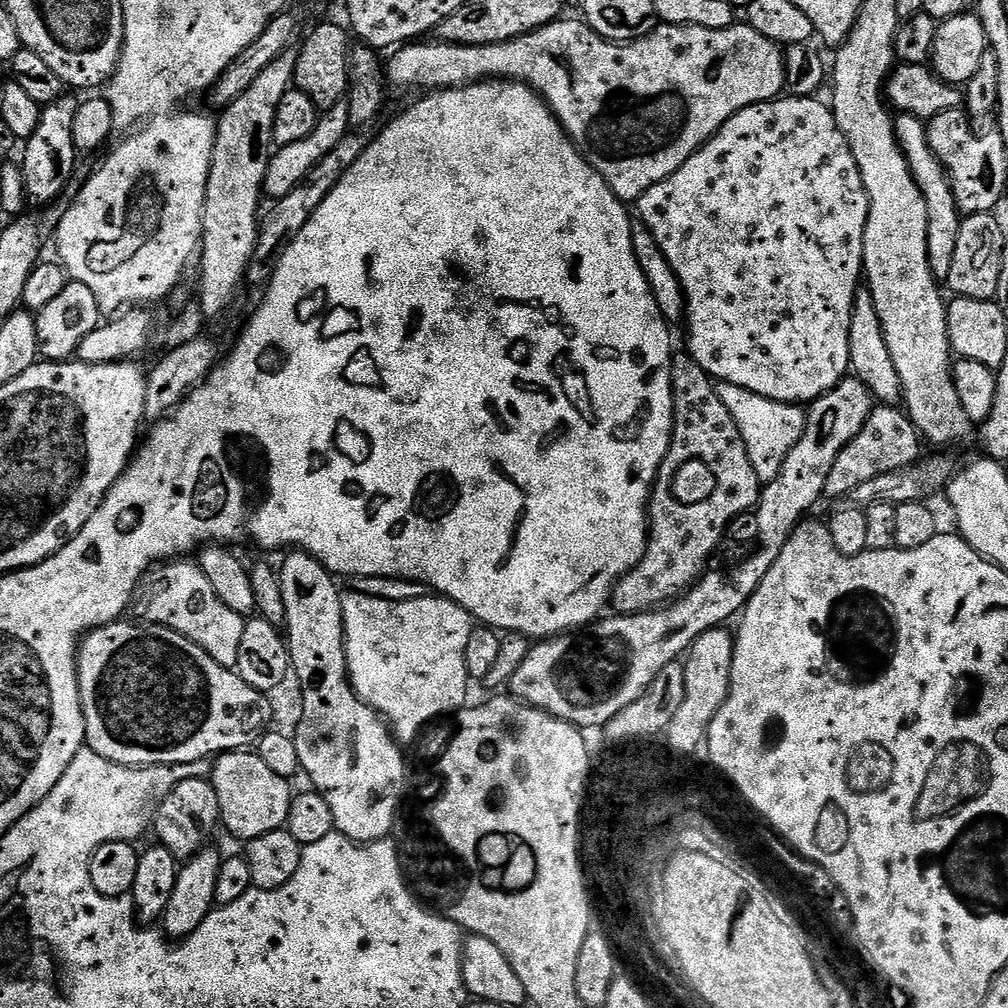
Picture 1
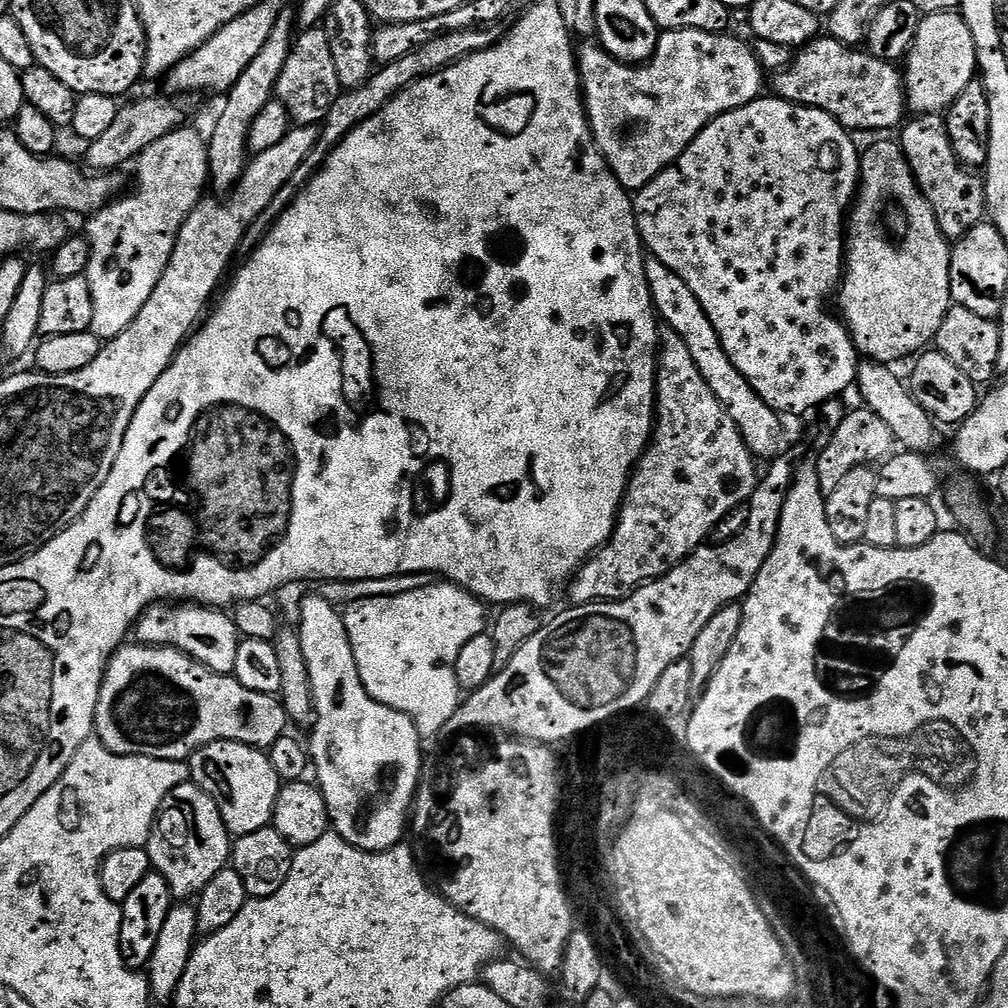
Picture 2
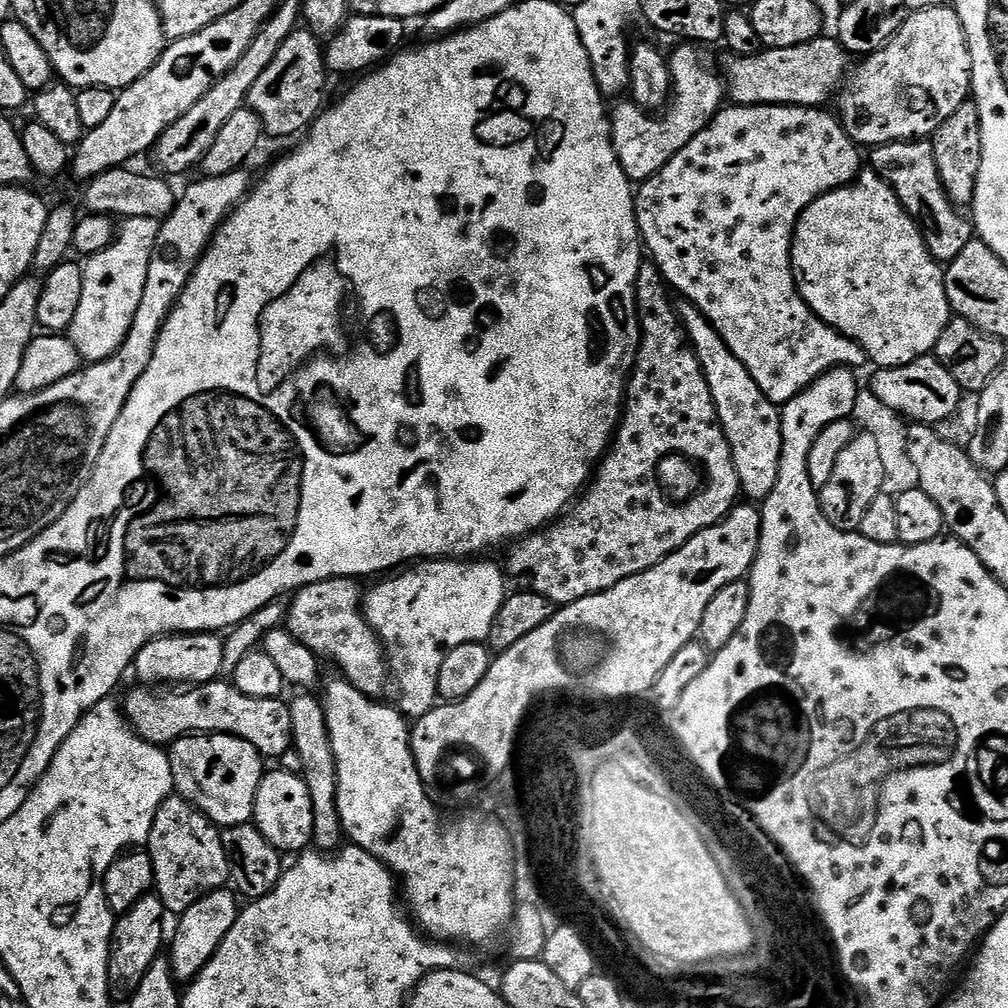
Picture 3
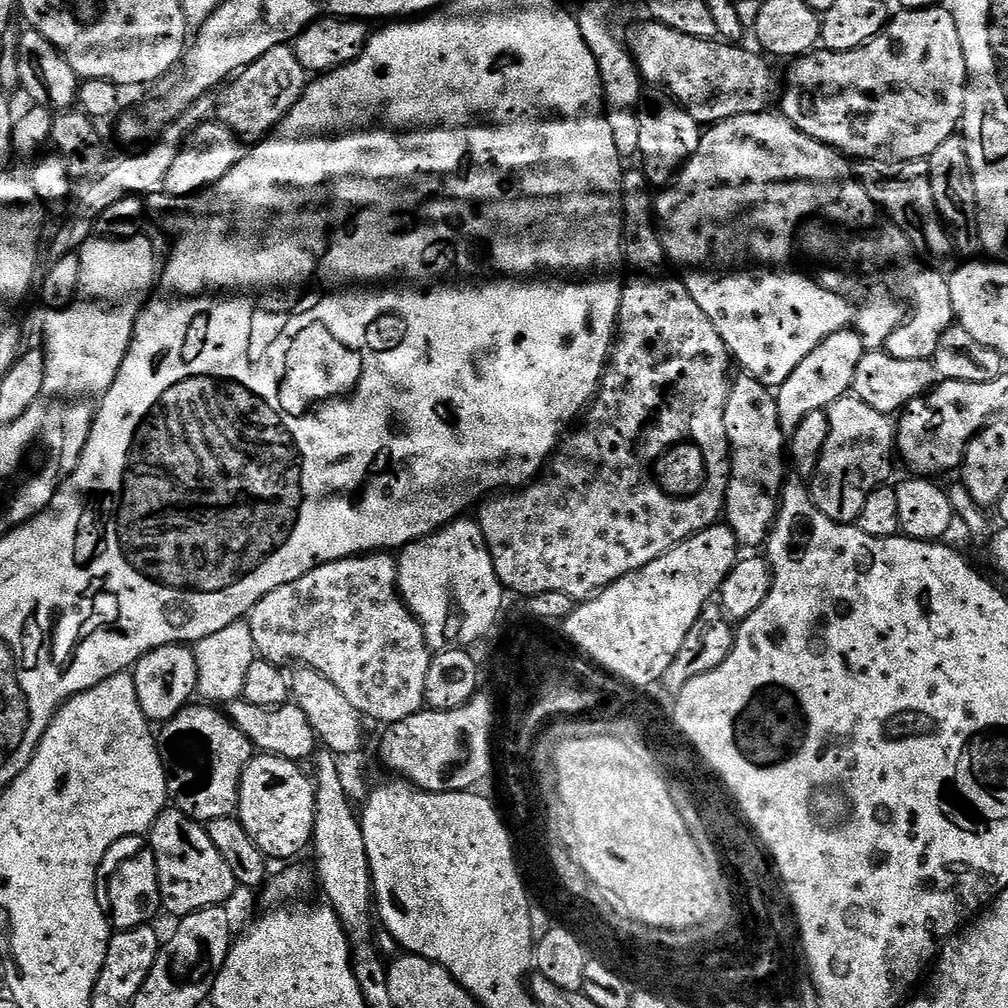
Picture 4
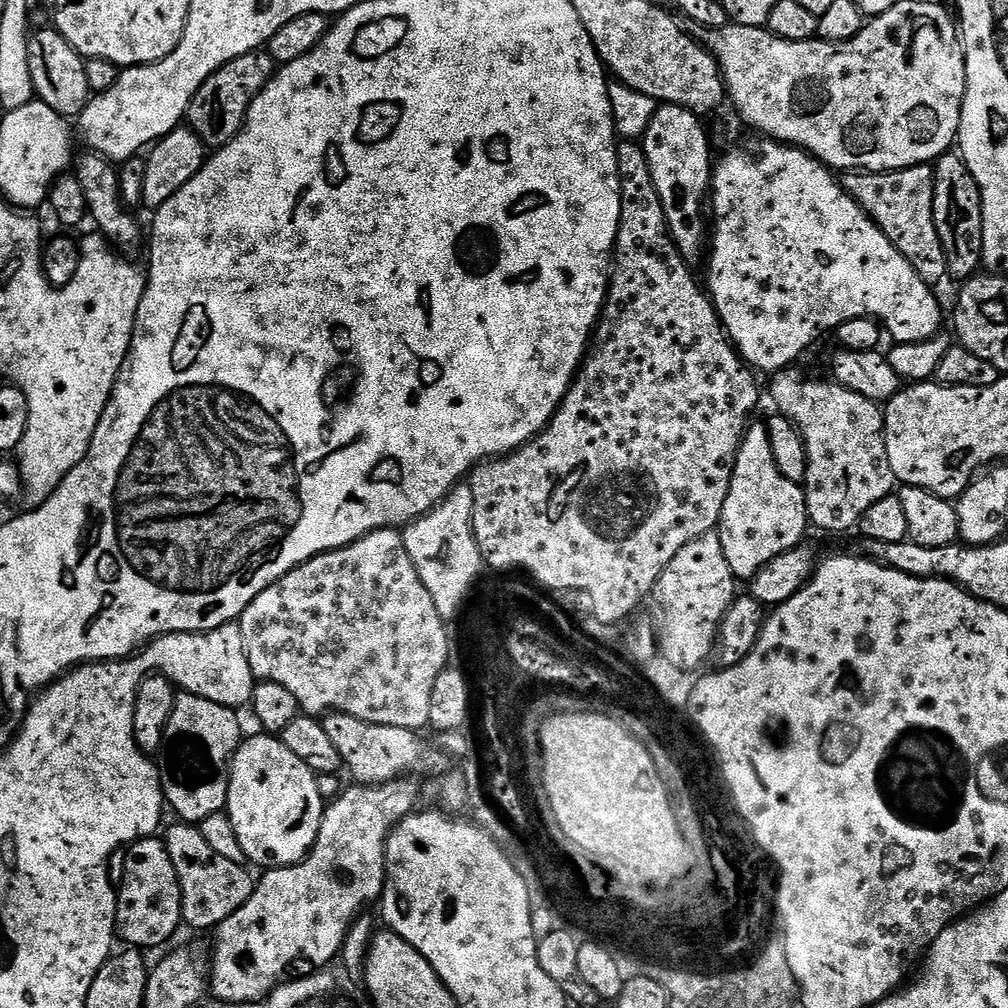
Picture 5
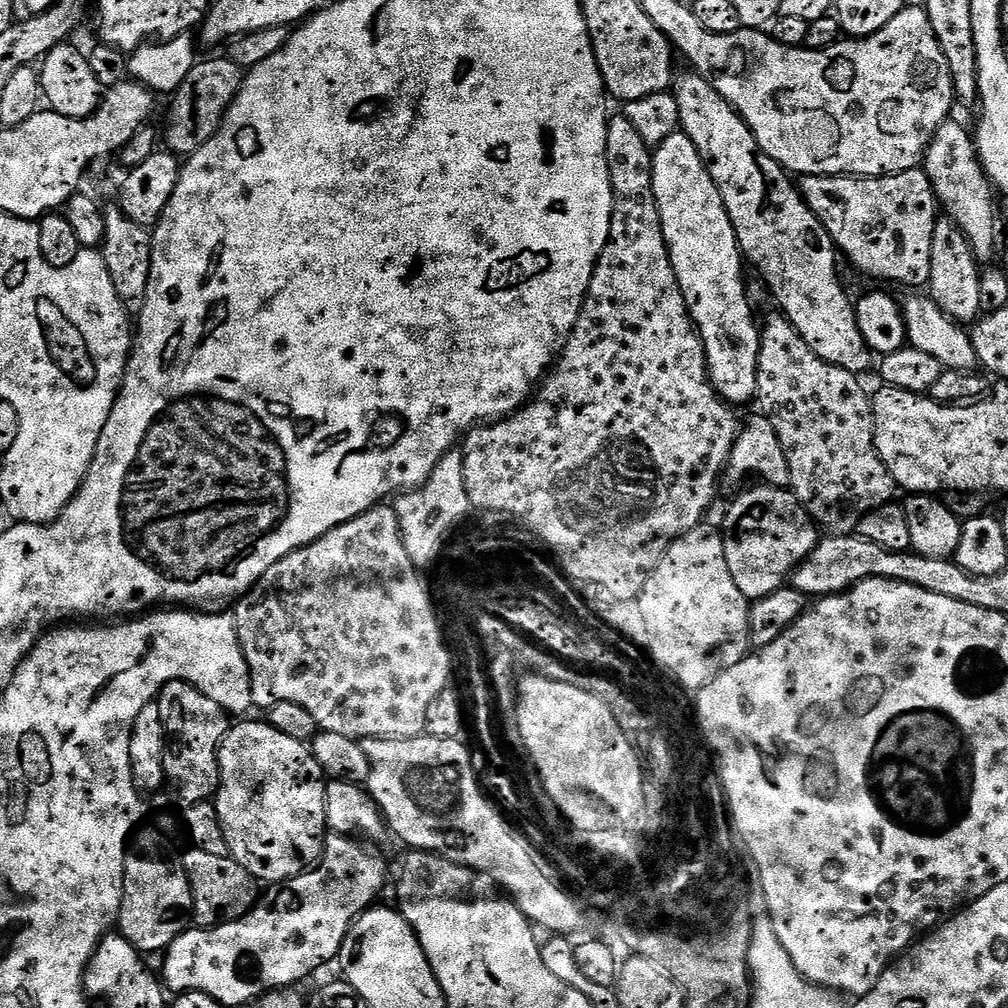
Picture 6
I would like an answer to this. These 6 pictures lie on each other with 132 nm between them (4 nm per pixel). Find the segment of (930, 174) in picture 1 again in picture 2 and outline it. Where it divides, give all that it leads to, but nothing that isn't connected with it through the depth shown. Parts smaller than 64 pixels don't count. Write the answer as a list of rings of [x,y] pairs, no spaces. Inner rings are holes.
[[[895,139],[876,140],[868,149],[863,149],[860,183],[856,199],[846,217],[846,255],[842,260],[842,279],[838,284],[839,315],[861,357],[892,366],[895,360],[923,353],[935,341],[938,326],[942,326],[942,318],[946,318],[946,314],[954,307],[950,294],[952,250],[953,245],[942,234],[942,226],[938,226],[934,206],[926,202],[899,143]],[[892,203],[904,208],[904,220],[908,223],[900,244],[895,244],[884,229],[884,211]]]

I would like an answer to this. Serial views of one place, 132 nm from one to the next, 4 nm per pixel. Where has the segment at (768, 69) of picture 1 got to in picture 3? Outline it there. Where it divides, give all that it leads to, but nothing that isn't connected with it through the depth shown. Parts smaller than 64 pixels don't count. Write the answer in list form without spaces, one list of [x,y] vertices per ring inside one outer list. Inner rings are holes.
[[[684,42],[670,52],[668,69],[672,72],[672,99],[667,108],[653,114],[639,104],[625,102],[610,112],[612,145],[622,170],[633,182],[649,180],[678,150],[682,150],[721,111],[726,100],[726,85],[721,73],[708,65],[703,47]],[[721,103],[721,104],[720,104]]]

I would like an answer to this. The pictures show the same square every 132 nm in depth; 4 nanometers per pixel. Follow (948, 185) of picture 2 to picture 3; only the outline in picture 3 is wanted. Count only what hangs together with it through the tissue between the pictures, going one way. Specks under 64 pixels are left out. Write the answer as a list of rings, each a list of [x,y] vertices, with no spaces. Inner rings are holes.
[[[931,139],[877,144],[871,152],[871,171],[877,172],[891,186],[894,194],[898,194],[898,202],[902,202],[904,209],[916,217],[932,257],[944,266],[954,258],[958,258],[958,254],[962,254],[963,248],[974,238],[974,224],[947,196],[942,178],[939,177]]]

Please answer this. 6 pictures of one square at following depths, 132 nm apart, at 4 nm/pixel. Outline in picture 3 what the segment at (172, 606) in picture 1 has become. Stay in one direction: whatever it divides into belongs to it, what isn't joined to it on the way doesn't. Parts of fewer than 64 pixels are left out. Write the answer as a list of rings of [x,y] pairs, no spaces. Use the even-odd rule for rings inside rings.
[[[182,632],[171,636],[160,636],[151,640],[142,650],[138,650],[134,672],[140,675],[139,683],[144,686],[195,686],[210,684],[217,679],[219,672],[225,671],[224,640],[211,632]]]

